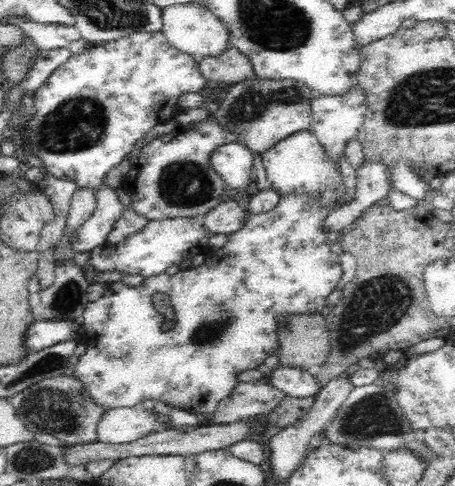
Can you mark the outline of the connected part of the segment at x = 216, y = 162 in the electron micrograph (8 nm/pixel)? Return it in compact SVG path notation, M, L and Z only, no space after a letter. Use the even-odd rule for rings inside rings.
M240 142L224 144L212 154L211 164L214 170L222 176L226 187L246 188L254 179L254 156L251 149L246 147L246 144Z

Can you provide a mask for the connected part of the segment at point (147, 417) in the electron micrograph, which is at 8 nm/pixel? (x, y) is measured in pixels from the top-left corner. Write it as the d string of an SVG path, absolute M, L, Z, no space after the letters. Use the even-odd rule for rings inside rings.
M118 406L104 412L98 422L97 441L105 444L126 444L146 438L150 434L173 429L172 420L164 426L158 412L142 406Z

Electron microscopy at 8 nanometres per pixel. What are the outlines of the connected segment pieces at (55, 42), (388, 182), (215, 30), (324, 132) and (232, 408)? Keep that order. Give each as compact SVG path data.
M10 16L9 24L18 26L33 40L36 50L54 50L67 47L70 42L80 40L82 35L76 26L65 26L64 24L37 24L20 19L19 16Z
M364 160L357 170L355 197L348 204L338 206L324 218L324 231L338 232L353 223L367 208L385 203L392 190L392 171L384 164Z
M176 4L163 8L163 30L166 40L180 52L192 55L200 61L204 58L218 58L222 52L232 48L229 29L215 16L212 11L192 4Z
M358 86L346 96L318 96L311 104L312 133L324 147L325 155L334 169L340 170L340 160L344 158L348 140L358 134L367 113L367 102Z
M240 382L234 393L222 400L207 423L224 425L274 411L287 395L270 383Z

